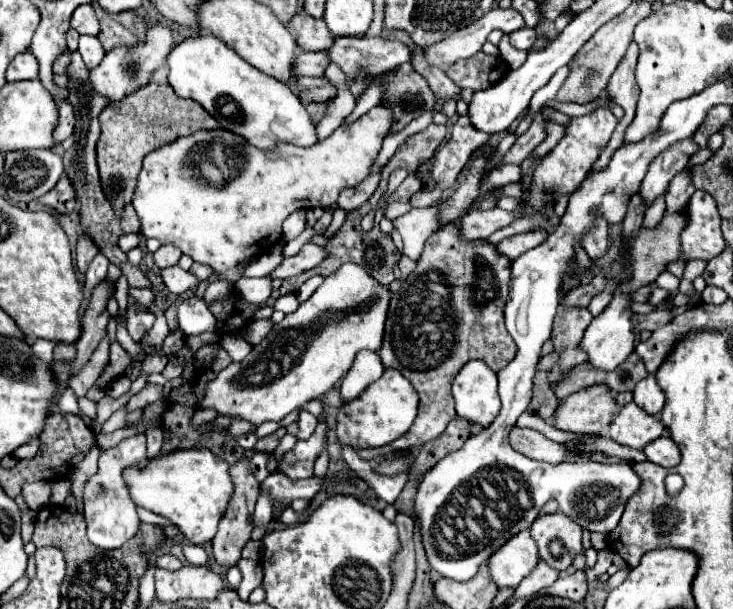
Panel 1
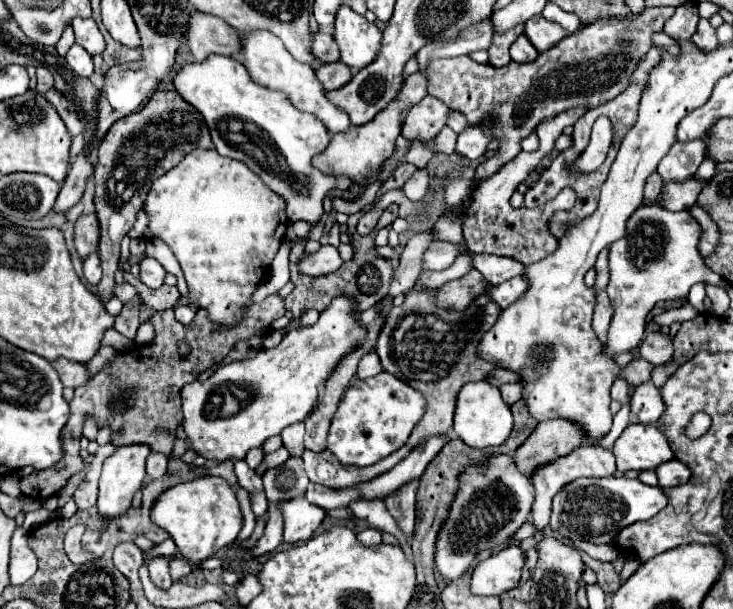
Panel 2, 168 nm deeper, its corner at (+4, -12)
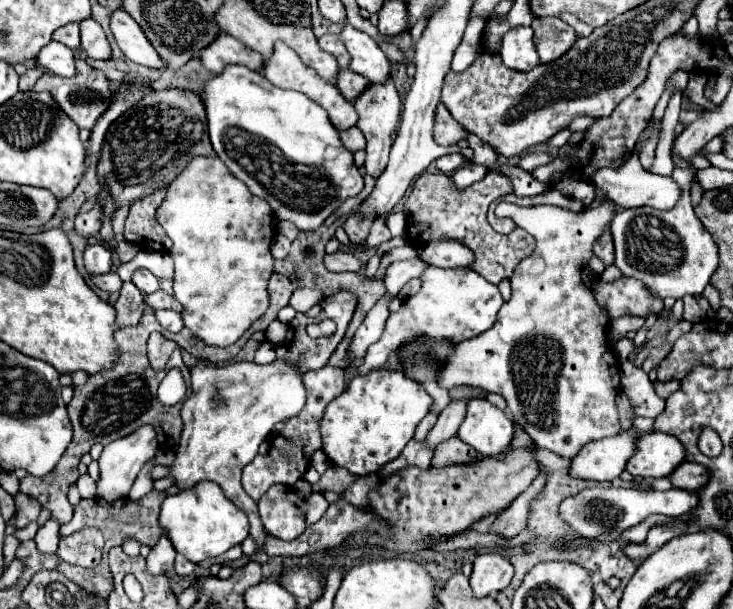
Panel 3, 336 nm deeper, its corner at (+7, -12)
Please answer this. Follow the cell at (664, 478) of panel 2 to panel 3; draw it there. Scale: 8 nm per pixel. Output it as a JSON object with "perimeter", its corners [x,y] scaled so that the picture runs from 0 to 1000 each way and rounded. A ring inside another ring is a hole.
{"perimeter":[[[932,759],[918,772],[913,788],[915,788],[918,801],[937,805],[937,808],[951,808],[951,801],[956,801],[965,791],[965,768],[956,765],[956,762]]]}

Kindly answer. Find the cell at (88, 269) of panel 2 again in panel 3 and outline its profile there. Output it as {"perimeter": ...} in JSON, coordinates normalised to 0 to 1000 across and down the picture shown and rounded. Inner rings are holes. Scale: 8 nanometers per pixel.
{"perimeter":[[[138,401],[119,404],[113,424],[116,424],[116,440],[119,440],[121,453],[146,450],[151,440],[151,414],[143,411]]]}

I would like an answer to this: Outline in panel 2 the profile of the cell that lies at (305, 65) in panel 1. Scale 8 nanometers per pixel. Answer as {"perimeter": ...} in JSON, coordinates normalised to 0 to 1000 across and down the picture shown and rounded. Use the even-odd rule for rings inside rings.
{"perimeter":[[[464,102],[437,105],[437,112],[431,112],[431,125],[442,138],[445,148],[461,148],[469,138],[475,138],[475,131],[480,131],[483,115],[475,112],[472,105],[464,105]]]}

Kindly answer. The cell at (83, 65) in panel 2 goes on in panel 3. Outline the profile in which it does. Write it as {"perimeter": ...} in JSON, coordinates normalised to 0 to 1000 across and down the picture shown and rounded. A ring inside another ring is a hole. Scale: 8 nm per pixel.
{"perimeter":[[[67,69],[61,79],[56,79],[50,102],[78,125],[100,125],[100,118],[105,118],[100,82],[83,69]]]}

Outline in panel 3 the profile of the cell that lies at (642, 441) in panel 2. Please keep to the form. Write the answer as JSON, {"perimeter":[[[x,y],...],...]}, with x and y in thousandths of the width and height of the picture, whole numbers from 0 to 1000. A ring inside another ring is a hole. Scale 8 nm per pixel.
{"perimeter":[[[877,709],[869,716],[866,745],[855,759],[855,775],[874,785],[913,782],[935,755],[932,729],[905,709]]]}

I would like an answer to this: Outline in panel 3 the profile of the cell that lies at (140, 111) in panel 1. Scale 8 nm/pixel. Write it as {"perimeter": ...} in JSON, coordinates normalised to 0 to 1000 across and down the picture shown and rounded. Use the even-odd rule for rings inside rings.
{"perimeter":[[[247,144],[209,148],[149,207],[132,269],[132,289],[154,322],[160,342],[168,335],[179,338],[206,315],[225,309],[263,256],[288,253],[291,243],[274,161],[266,151]]]}

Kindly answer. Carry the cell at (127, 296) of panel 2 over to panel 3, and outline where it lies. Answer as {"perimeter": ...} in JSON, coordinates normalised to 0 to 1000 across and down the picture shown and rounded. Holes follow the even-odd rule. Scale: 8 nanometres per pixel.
{"perimeter":[[[146,447],[143,453],[127,453],[127,466],[130,466],[135,476],[143,476],[143,479],[154,483],[154,479],[165,479],[168,460],[165,460],[157,447]]]}

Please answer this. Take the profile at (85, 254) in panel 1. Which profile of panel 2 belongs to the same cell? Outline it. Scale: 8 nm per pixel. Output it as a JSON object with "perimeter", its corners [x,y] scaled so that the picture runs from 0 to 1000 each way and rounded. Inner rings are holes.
{"perimeter":[[[112,351],[104,361],[104,374],[101,374],[101,401],[112,427],[128,411],[134,411],[134,391],[136,391],[136,371],[131,351]]]}

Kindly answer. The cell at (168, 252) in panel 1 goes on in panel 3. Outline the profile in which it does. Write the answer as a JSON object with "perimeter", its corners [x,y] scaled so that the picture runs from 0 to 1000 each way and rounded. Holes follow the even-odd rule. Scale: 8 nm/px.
{"perimeter":[[[187,443],[181,450],[181,466],[192,479],[211,479],[211,476],[217,476],[217,460],[203,443]]]}

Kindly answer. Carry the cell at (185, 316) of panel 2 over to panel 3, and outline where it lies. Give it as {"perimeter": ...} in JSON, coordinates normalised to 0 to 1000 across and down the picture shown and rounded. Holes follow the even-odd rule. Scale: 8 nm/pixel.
{"perimeter":[[[217,509],[211,512],[214,516],[214,525],[222,539],[228,539],[231,545],[244,545],[250,539],[250,522],[244,512],[236,512],[236,509]]]}

